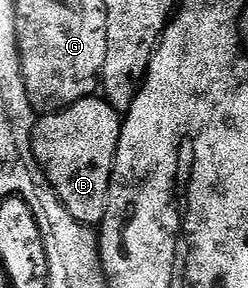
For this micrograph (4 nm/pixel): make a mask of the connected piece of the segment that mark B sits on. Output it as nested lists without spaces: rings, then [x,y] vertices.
[[[90,97],[72,103],[54,115],[40,116],[33,123],[34,157],[51,189],[75,221],[99,225],[107,213],[107,193],[122,122],[122,116],[104,98]]]

